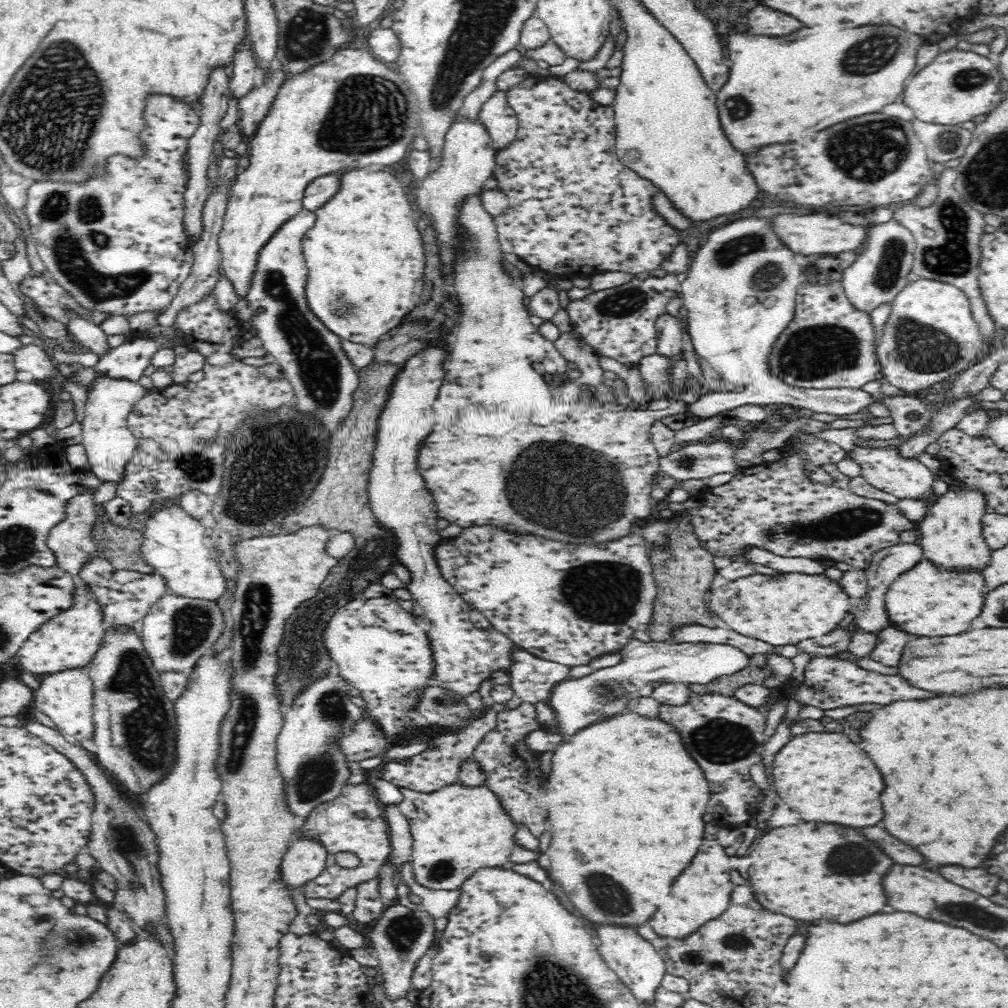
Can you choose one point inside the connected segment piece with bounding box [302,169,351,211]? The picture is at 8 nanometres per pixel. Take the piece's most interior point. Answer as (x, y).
(320, 190)

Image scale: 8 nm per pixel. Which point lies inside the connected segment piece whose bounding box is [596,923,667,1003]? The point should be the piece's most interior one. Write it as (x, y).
(635, 960)

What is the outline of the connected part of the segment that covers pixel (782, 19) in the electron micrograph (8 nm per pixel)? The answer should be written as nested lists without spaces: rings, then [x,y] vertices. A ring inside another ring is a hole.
[[[758,4],[749,10],[747,30],[750,33],[782,36],[802,27],[804,23],[798,18],[764,4]]]

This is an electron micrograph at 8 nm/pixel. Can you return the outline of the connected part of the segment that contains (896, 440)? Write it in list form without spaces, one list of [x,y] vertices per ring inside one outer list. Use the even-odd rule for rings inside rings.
[[[897,394],[893,397],[884,396],[881,403],[887,407],[896,428],[897,435],[891,438],[857,438],[858,446],[882,446],[882,448],[899,448],[906,436],[926,428],[932,411],[925,404],[907,394]]]

